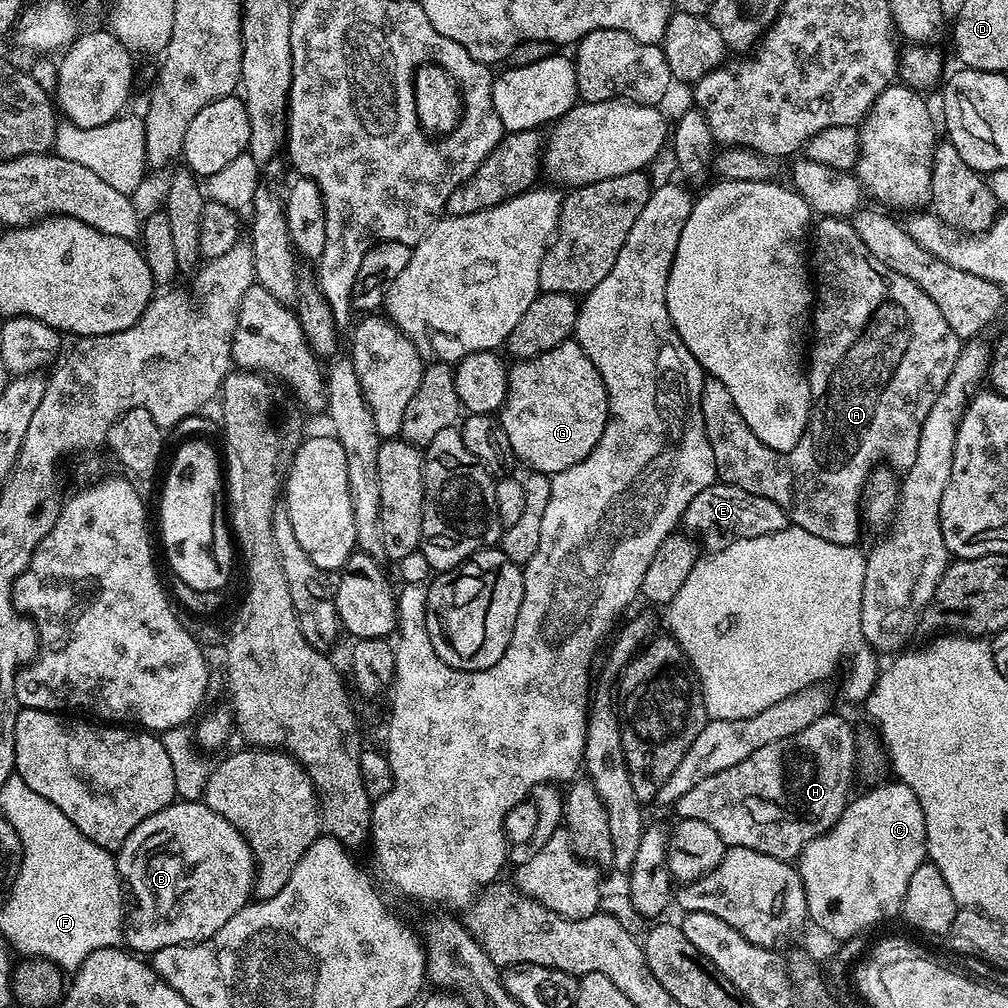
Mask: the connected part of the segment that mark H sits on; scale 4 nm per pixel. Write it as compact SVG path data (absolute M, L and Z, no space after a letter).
M829 714L818 718L818 722L810 722L806 730L798 730L798 734L782 742L770 742L770 746L754 750L746 762L730 766L730 770L722 770L722 774L702 778L694 790L686 790L686 794L676 800L674 811L681 820L697 820L706 822L706 826L714 826L725 845L758 850L792 862L810 841L826 834L838 822L853 791L852 771L855 773L857 768L858 735L846 717Z

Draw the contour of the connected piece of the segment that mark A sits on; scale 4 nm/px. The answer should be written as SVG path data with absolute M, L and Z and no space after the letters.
M826 216L817 219L814 224L814 236L816 232L816 249L811 249L810 260L814 265L814 315L810 320L810 328L814 335L810 340L810 355L806 360L808 381L810 382L810 394L812 395L812 413L808 415L808 425L794 450L772 453L764 443L746 426L742 414L738 414L738 406L734 406L734 398L730 398L730 390L722 386L720 380L705 379L702 390L702 418L706 438L714 450L714 462L716 463L717 477L725 484L733 484L750 494L758 494L762 498L770 498L770 502L778 502L782 510L788 515L789 521L795 527L806 530L806 534L814 534L814 538L826 538L826 542L835 544L857 543L862 529L862 501L864 490L868 487L868 478L872 475L872 469L881 462L887 462L893 469L907 470L914 466L914 458L918 458L918 438L922 434L922 422L926 422L926 416L930 414L930 408L934 402L938 402L938 394L946 386L950 378L950 370L954 370L954 362L958 362L958 354L962 347L960 337L946 326L946 318L942 318L942 310L926 298L926 294L910 278L890 270L890 266L882 266L870 250L866 250L866 242L858 236L858 230L847 219L835 216Z

